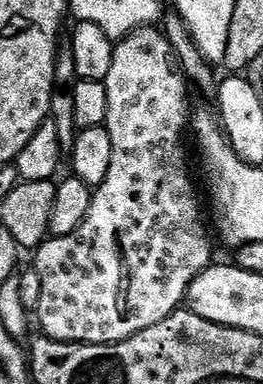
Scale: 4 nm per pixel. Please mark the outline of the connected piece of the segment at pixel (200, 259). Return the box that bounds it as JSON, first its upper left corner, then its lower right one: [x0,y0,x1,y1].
[35,25,214,344]

